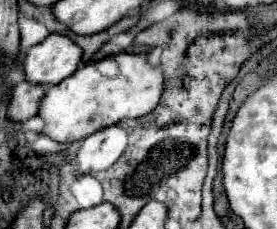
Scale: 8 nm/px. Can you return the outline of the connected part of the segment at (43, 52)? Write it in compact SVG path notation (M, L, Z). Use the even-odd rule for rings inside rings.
M50 34L26 52L24 72L30 82L58 84L76 72L80 60L82 48L78 44L64 34Z

